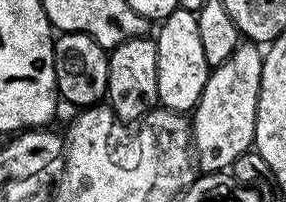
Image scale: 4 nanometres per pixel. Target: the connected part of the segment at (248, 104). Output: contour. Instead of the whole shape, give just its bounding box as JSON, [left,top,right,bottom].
[191,42,263,173]

